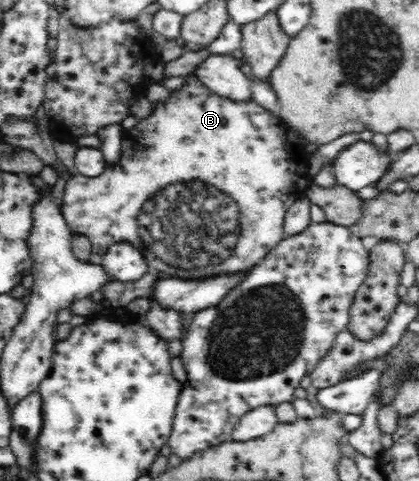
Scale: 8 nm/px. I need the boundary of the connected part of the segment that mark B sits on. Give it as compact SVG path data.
M191 73L183 76L183 85L169 93L165 101L157 101L147 117L138 119L137 125L132 129L122 132L121 157L117 163L106 163L103 171L95 177L87 177L77 171L72 172L66 180L63 193L62 212L67 220L68 226L74 235L83 235L91 242L93 253L104 256L113 245L127 244L144 253L145 260L152 271L163 276L177 277L181 279L200 279L210 276L233 273L242 273L255 265L260 259L267 255L279 241L285 238L284 217L292 203L305 197L309 184L312 183L309 174L309 165L313 159L312 154L305 152L294 133L287 125L282 123L278 116L271 113L269 109L261 107L253 99L251 101L234 101L222 97L209 89L203 82Z

